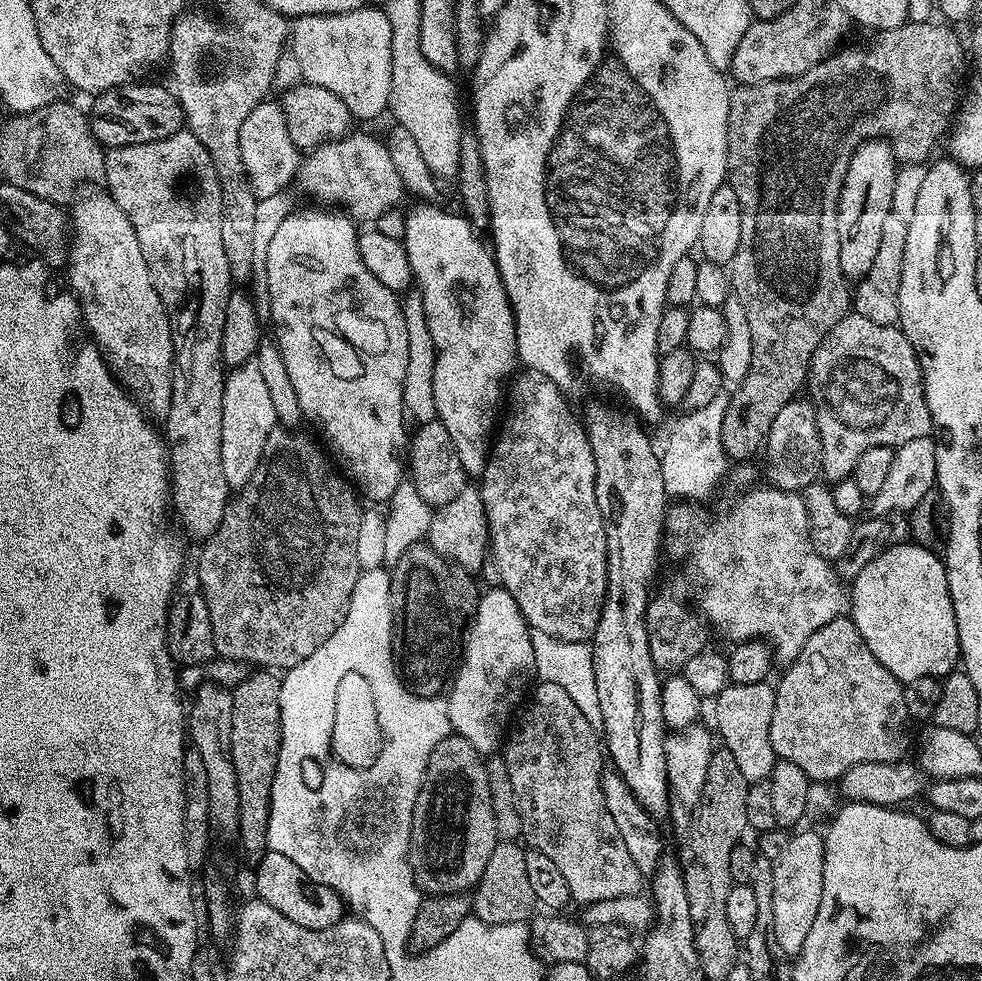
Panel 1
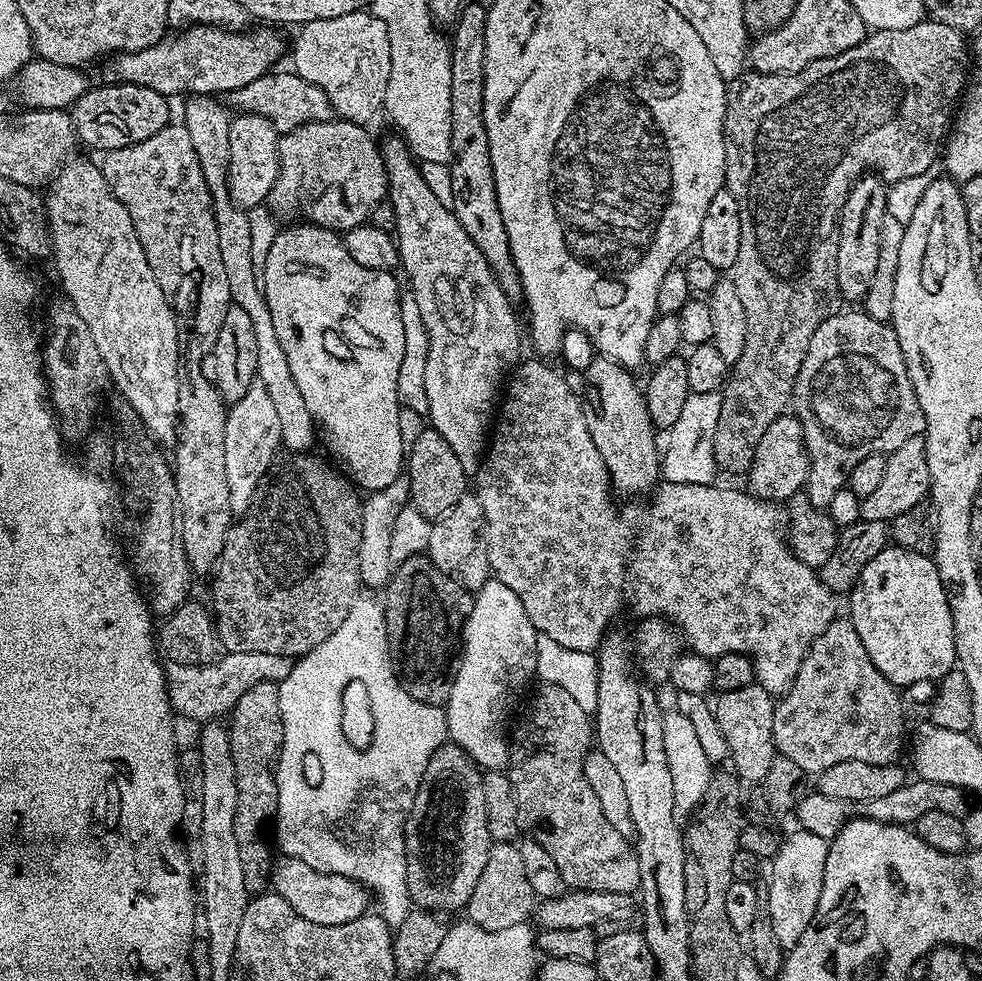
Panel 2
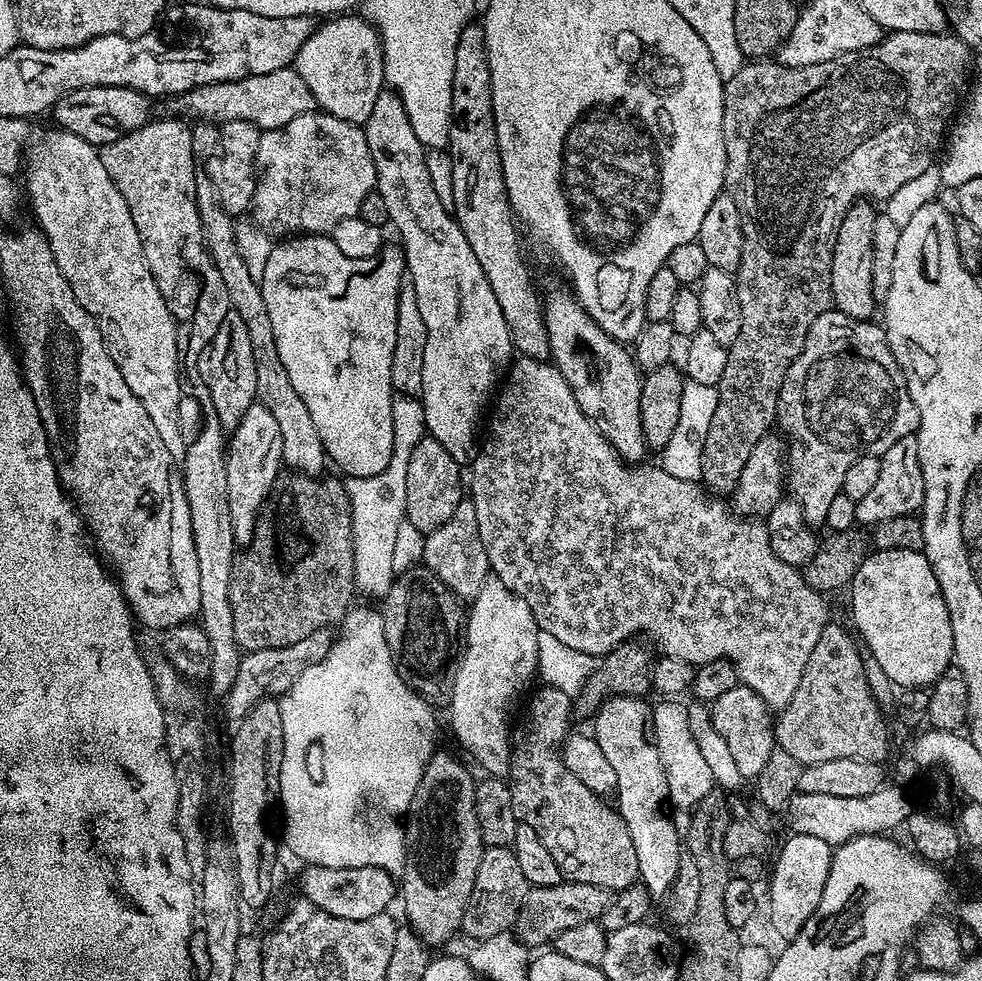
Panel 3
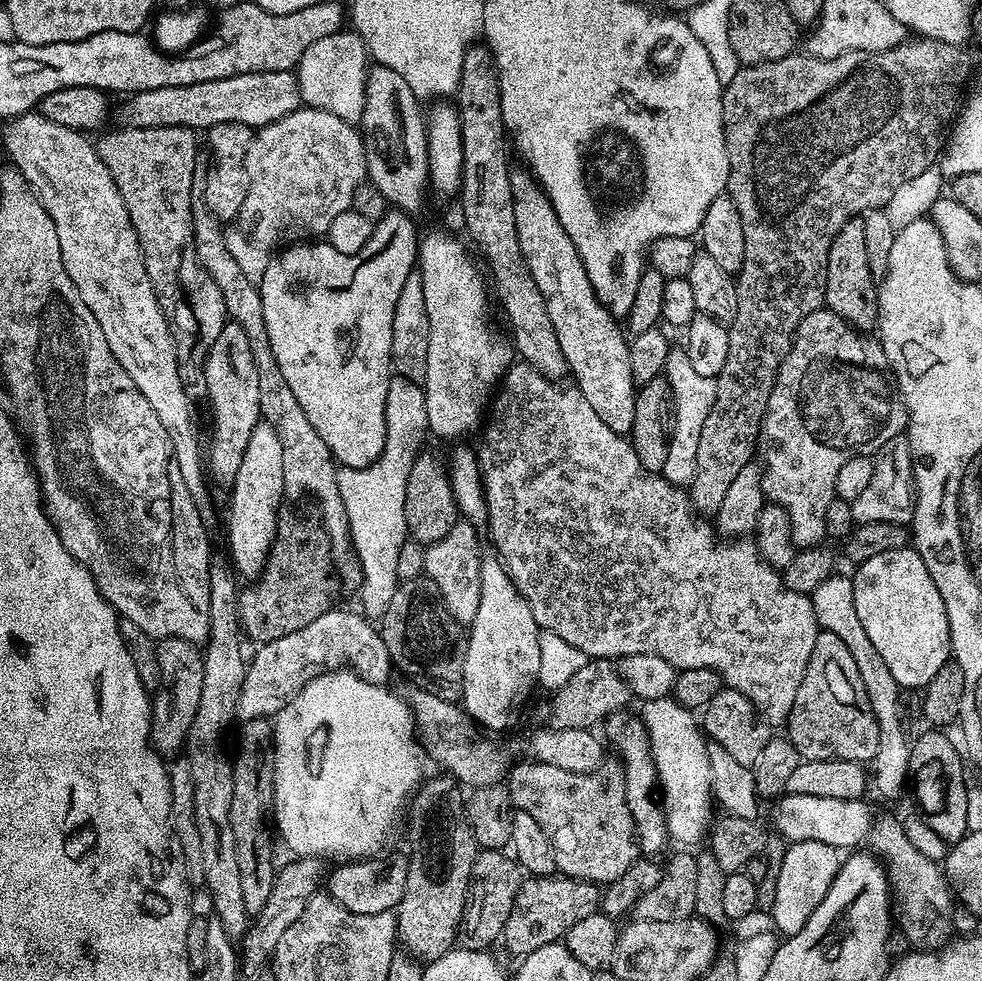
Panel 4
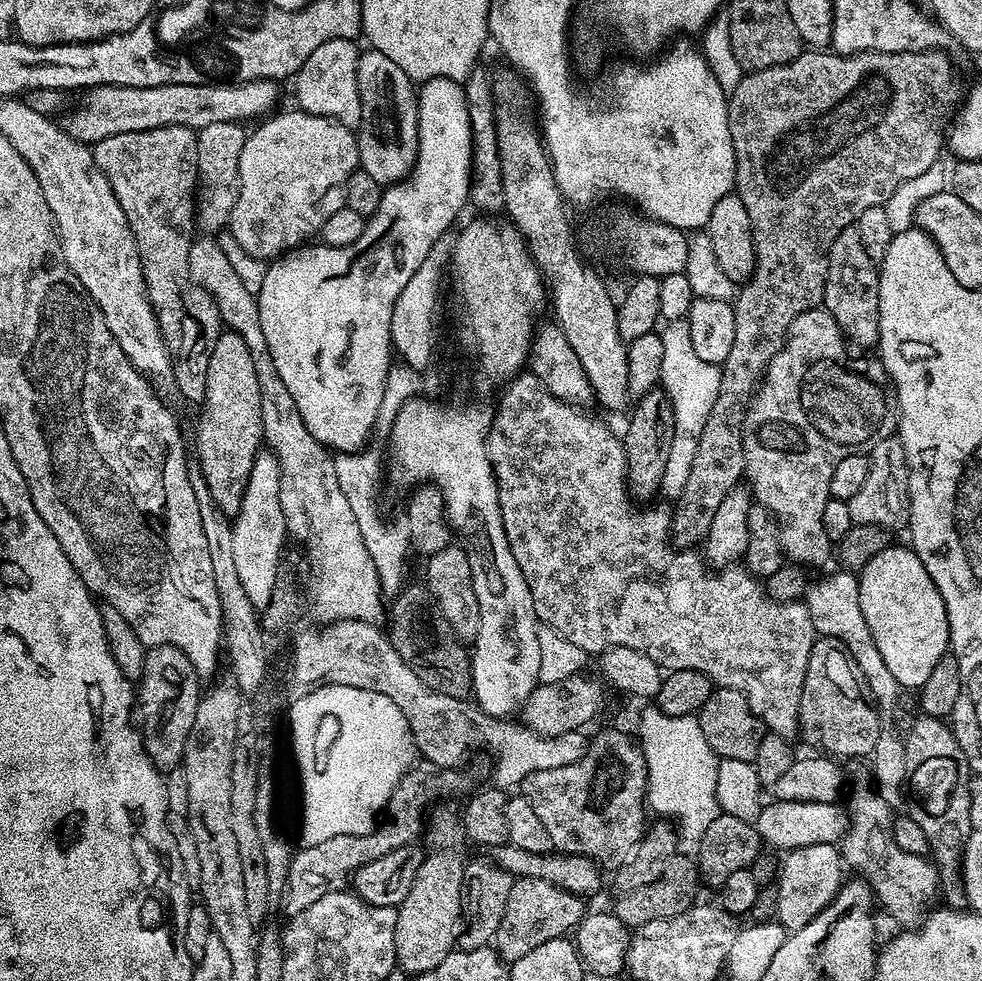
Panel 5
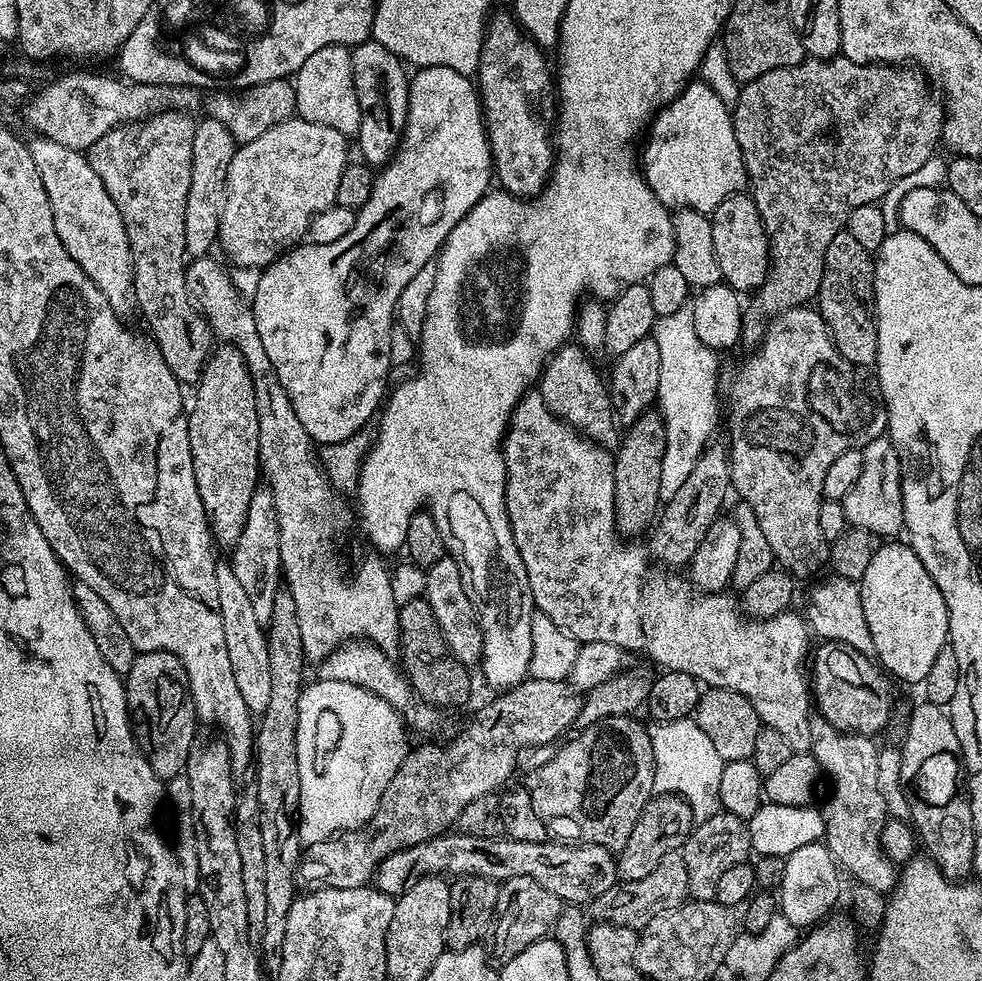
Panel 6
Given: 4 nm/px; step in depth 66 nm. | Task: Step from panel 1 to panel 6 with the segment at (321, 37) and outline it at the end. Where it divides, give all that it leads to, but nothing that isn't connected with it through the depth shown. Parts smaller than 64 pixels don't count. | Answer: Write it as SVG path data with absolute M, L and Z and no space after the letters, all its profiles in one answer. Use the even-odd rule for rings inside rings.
M322 46L322 50L310 54L310 58L306 58L306 62L295 74L294 87L296 90L295 115L299 119L318 122L322 126L330 126L330 130L338 130L343 136L355 137L357 130L360 129L360 107L352 73L352 53L347 47Z

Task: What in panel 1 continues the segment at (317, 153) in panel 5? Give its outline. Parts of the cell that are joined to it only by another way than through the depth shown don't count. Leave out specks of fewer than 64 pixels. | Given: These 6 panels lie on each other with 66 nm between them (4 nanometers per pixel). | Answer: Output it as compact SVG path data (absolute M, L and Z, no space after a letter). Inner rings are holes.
M355 130L349 131L347 134L340 137L338 140L326 140L323 144L317 144L315 148L311 149L301 159L300 168L296 171L294 179L295 187L300 187L302 191L308 196L317 196L319 203L324 206L339 206L347 215L351 216L353 221L361 222L360 220L368 220L368 222L374 222L381 214L382 210L390 210L397 207L401 203L400 199L406 196L403 180L399 177L398 169L394 166L393 159L390 158L390 150L388 149L383 139L375 140L372 136L367 136L364 132L355 132Z

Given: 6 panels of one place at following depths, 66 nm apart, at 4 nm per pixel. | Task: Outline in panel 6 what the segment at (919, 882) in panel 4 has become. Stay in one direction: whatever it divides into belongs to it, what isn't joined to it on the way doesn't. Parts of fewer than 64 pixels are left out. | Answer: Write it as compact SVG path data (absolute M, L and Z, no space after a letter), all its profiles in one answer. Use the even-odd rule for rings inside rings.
M816 714L812 718L812 757L820 763L821 773L832 779L832 797L822 805L825 824L823 843L827 845L830 857L845 872L848 871L855 883L865 884L874 890L888 894L895 889L898 879L897 865L884 853L880 845L880 836L884 833L884 825L889 819L887 808L878 791L878 758L879 751L875 739L839 732L832 723Z

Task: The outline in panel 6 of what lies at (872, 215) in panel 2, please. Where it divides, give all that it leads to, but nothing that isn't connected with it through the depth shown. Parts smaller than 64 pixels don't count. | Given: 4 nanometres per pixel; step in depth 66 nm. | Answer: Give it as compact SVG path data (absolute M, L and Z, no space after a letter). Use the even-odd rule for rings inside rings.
M848 231L834 234L830 246L826 246L826 258L822 270L822 286L815 303L820 317L826 322L838 354L847 364L857 369L871 369L878 354L878 330L876 329L876 295L874 278L876 266L873 253L862 250Z

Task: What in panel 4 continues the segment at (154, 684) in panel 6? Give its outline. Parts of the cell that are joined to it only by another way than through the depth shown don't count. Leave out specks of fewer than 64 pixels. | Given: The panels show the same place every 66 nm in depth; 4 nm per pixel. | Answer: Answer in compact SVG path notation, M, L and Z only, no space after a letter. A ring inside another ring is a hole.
M171 636L157 643L156 661L162 687L151 697L152 747L161 758L176 758L185 751L188 731L198 714L198 697L202 694L204 654L197 645Z

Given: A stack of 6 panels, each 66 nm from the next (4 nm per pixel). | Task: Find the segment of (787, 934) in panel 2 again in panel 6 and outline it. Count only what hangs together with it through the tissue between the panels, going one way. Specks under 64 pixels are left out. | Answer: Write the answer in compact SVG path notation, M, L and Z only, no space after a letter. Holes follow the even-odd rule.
M814 842L794 850L785 857L783 864L778 891L780 914L798 930L815 927L835 909L833 907L840 896L840 872L835 860L830 857L827 845Z

